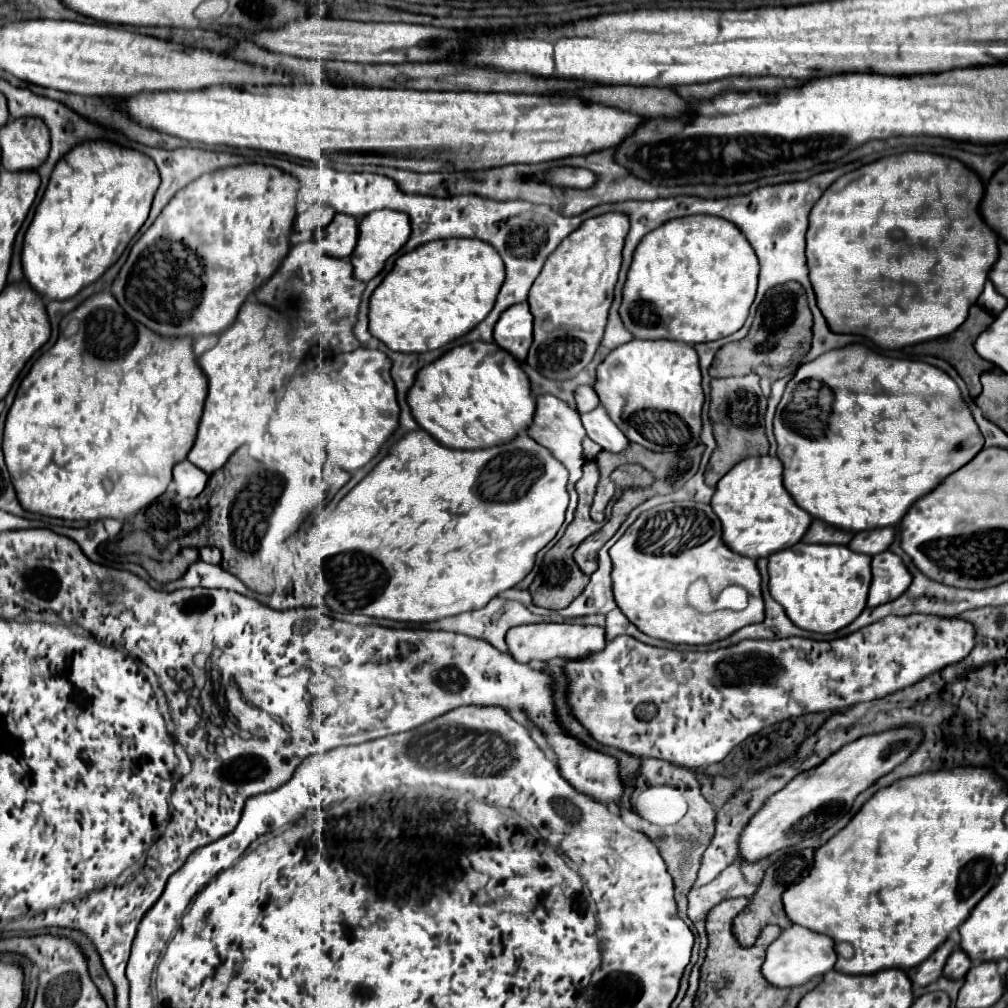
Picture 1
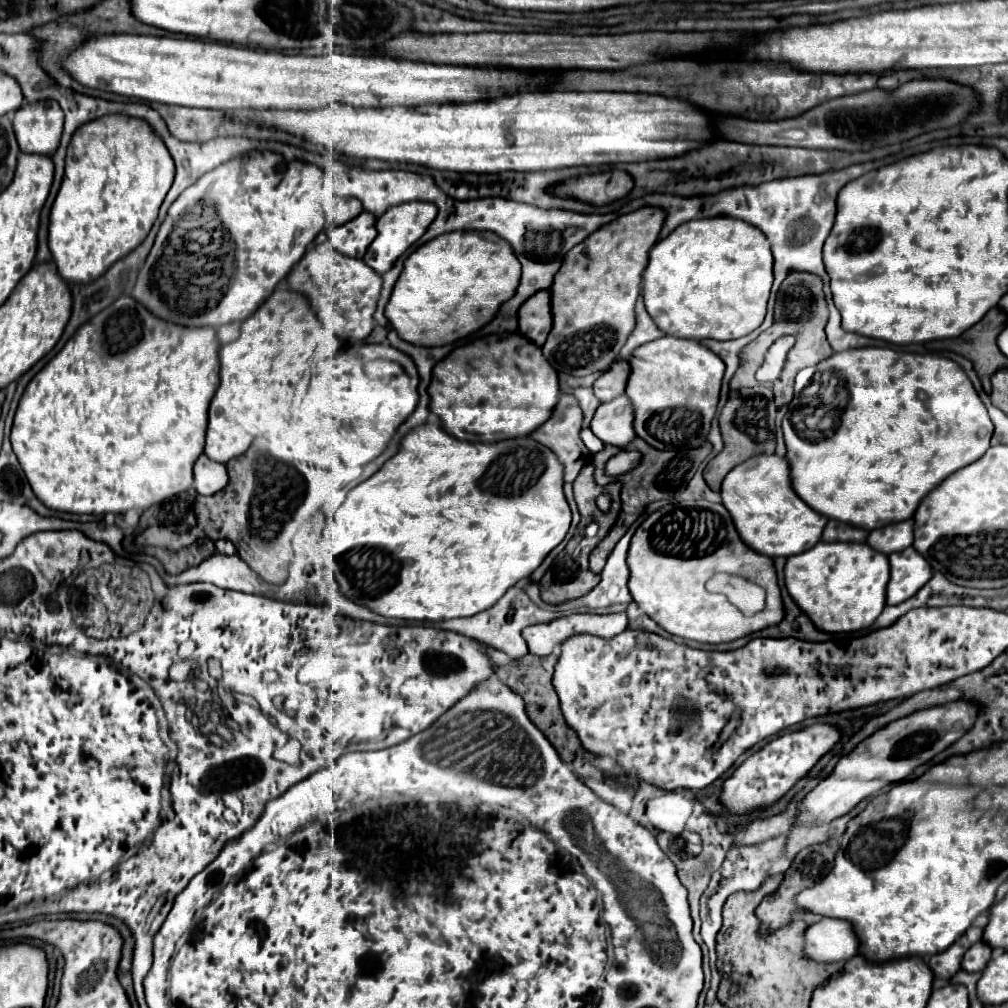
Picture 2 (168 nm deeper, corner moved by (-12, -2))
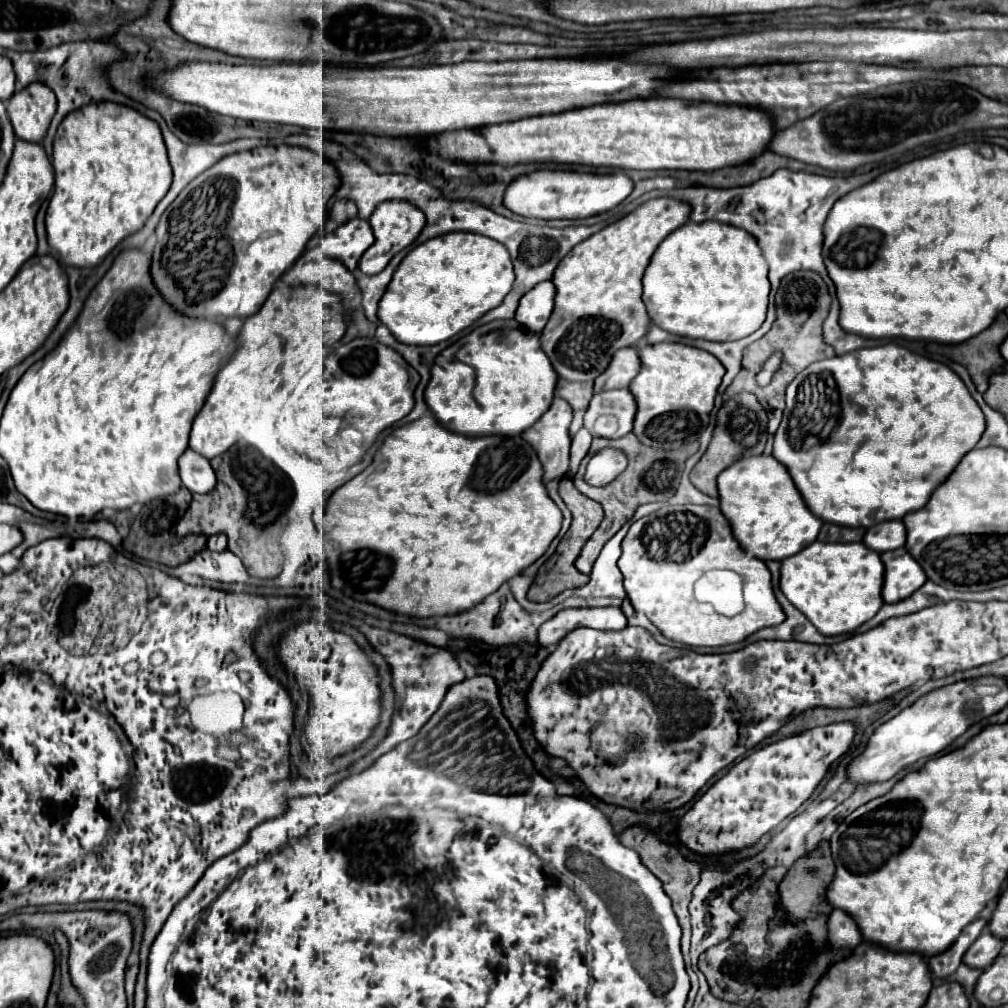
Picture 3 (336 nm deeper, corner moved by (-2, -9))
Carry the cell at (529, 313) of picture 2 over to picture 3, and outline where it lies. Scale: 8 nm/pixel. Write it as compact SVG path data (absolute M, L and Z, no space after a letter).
M546 280L520 298L514 320L524 328L528 328L532 334L540 334L540 330L548 322L552 308L554 308L554 284Z

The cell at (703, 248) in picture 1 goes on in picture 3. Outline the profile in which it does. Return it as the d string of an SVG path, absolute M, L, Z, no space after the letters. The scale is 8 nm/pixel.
M686 222L666 236L642 278L642 300L658 328L710 342L740 340L758 330L768 308L768 266L758 242L742 228L720 222Z

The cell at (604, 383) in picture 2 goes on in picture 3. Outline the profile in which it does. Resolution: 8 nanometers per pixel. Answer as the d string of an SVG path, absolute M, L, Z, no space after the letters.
M622 348L614 354L610 366L594 380L594 394L606 392L606 390L620 390L628 388L630 380L638 374L640 358L638 350L634 348Z

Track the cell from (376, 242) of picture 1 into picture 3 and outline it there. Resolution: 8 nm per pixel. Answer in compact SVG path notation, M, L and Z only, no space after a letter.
M386 201L378 205L372 216L370 216L370 226L374 230L374 238L376 242L370 246L370 250L366 250L364 258L360 260L358 264L358 270L366 276L374 276L374 274L380 274L386 264L400 252L404 250L406 246L410 246L422 232L422 228L426 226L426 216L424 212L420 212L418 208L414 208L412 204L408 204L407 201Z

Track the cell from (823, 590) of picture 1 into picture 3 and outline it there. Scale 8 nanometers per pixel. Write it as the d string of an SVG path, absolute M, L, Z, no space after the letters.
M812 542L802 552L782 560L780 590L824 636L854 632L882 608L884 566L880 554L866 550L862 542L826 544Z

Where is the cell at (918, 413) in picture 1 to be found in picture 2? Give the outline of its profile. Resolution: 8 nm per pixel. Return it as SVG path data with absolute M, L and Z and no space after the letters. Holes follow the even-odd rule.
M862 347L834 353L830 359L796 375L794 397L788 415L782 419L794 491L818 513L864 529L910 519L922 497L954 471L980 459L990 447L992 421L982 399L964 369L940 355L894 351L890 347ZM840 377L846 385L840 385ZM832 405L834 411L840 411L834 425L826 419L826 411ZM818 413L822 417L816 421Z

